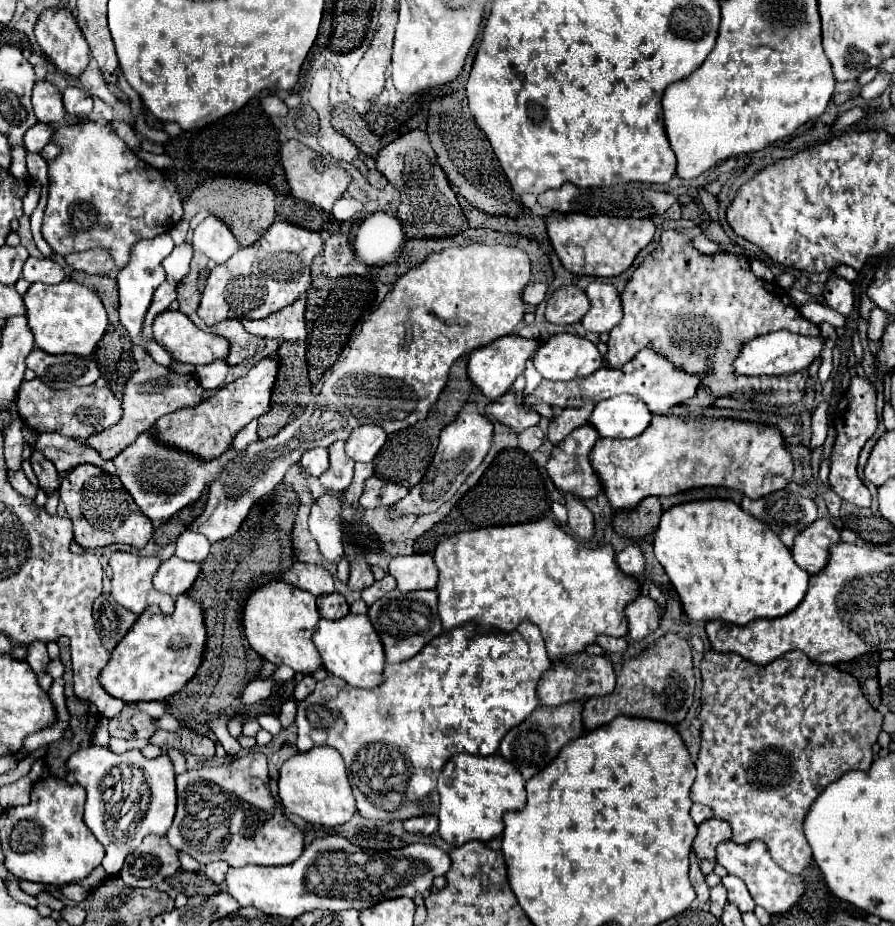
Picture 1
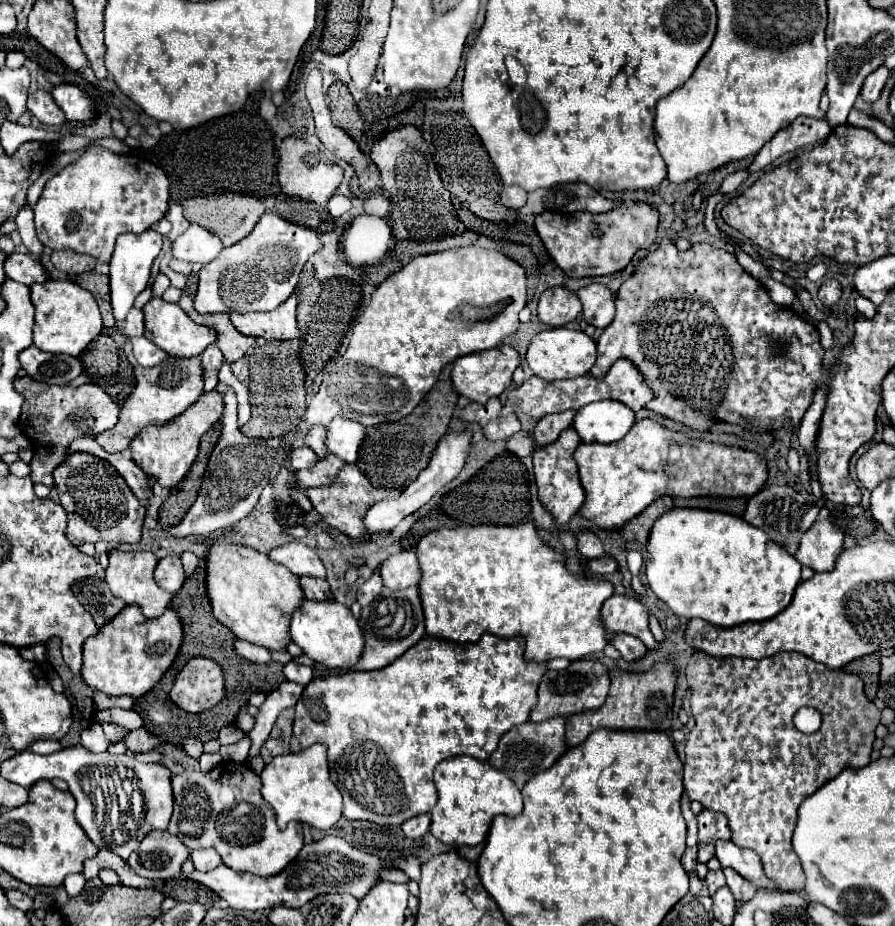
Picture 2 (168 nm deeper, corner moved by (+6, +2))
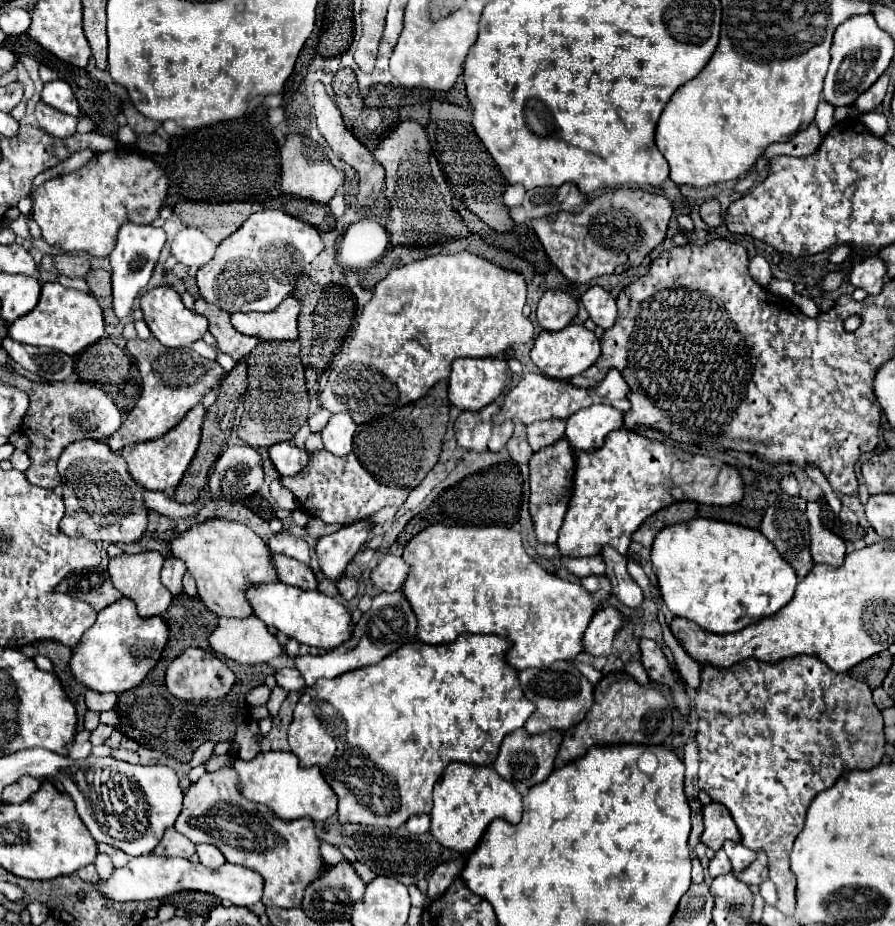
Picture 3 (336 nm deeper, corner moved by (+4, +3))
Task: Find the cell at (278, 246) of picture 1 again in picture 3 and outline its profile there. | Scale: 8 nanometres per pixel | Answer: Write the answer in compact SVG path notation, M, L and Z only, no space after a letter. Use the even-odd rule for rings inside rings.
M265 209L253 213L245 225L235 231L231 237L227 237L223 243L219 243L215 257L203 265L197 271L197 285L199 295L211 303L217 305L223 311L235 313L235 311L273 311L295 287L297 277L303 271L303 263L311 263L319 253L323 251L323 241L315 227L275 209Z

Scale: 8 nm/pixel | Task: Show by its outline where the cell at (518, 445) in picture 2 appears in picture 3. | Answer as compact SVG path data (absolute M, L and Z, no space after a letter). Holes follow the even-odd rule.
M511 437L507 443L507 451L509 455L517 461L517 463L527 463L533 455L533 449L529 447L527 439L519 439L519 437Z

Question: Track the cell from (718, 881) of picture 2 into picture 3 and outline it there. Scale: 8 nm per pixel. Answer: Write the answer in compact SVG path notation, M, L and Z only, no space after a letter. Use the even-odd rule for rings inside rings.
M719 849L715 853L715 859L709 863L709 875L711 875L711 879L715 879L715 877L725 875L725 873L731 873L731 863L729 863L725 851Z

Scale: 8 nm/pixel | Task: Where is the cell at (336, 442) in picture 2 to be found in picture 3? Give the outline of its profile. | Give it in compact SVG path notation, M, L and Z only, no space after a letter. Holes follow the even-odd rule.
M335 413L323 429L323 445L333 455L345 457L353 449L353 435L357 431L349 413Z

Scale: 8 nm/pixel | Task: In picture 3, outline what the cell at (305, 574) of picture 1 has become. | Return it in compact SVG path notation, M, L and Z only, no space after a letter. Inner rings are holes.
M285 527L283 533L277 533L275 537L271 537L269 547L271 547L273 553L281 553L281 555L293 557L301 563L309 563L309 545L301 537L289 535L287 527Z

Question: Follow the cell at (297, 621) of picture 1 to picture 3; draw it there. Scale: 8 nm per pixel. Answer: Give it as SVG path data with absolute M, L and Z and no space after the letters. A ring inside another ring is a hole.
M209 519L173 539L173 557L185 561L187 571L197 581L197 593L201 601L219 617L251 617L253 607L245 597L249 585L259 585L267 581L279 581L273 569L269 545L257 537L249 527L227 521Z

